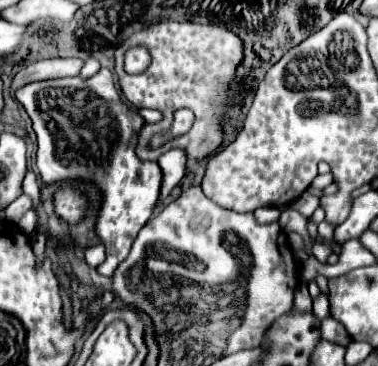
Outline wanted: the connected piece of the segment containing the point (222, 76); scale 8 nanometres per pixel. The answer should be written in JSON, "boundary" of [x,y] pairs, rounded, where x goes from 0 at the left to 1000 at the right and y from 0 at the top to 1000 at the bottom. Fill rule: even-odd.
{"boundary":[[[415,63],[410,74],[394,74],[389,85],[368,85],[368,96],[347,96],[325,123],[304,134],[304,199],[315,210],[315,238],[325,260],[352,281],[362,298],[394,292],[421,298],[431,309],[431,331],[410,342],[384,342],[368,363],[368,434],[399,434],[415,440],[431,413],[447,413],[458,402],[484,402],[495,413],[495,429],[532,434],[548,429],[558,413],[569,413],[585,391],[585,358],[579,358],[579,314],[595,303],[595,270],[601,243],[616,221],[622,183],[643,161],[643,117],[638,107],[601,79],[558,74],[558,68],[526,68],[526,63]],[[341,128],[384,128],[399,150],[399,178],[368,199],[341,205],[336,194],[320,194],[331,145]],[[468,298],[505,298],[516,309],[511,347],[479,369],[452,380],[421,407],[394,407],[394,385],[410,363],[442,363],[458,342],[458,309]]]}

